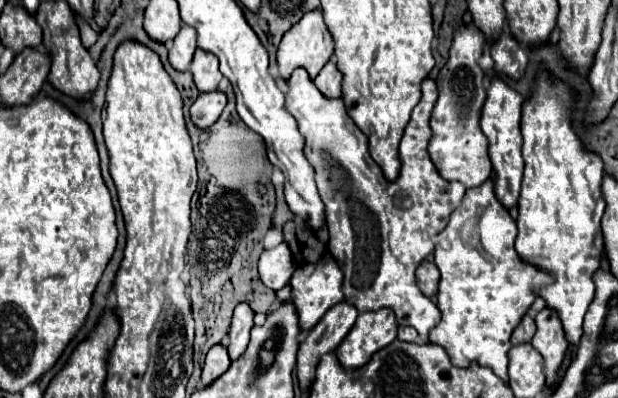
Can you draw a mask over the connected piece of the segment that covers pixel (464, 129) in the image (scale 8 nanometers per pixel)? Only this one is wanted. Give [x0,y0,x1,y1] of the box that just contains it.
[428,25,492,187]

